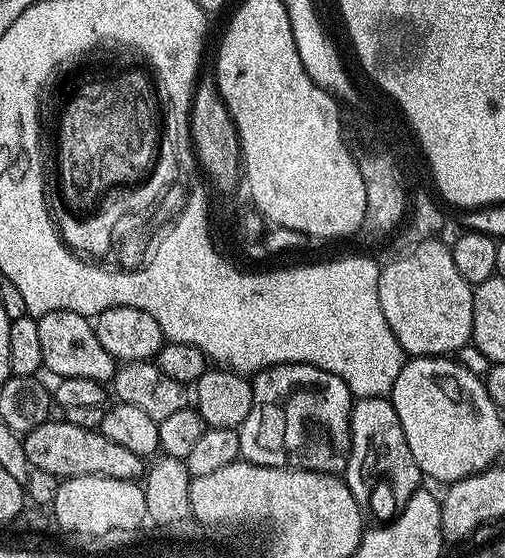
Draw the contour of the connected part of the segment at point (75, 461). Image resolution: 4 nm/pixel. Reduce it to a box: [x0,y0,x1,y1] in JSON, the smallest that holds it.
[22,420,144,480]

